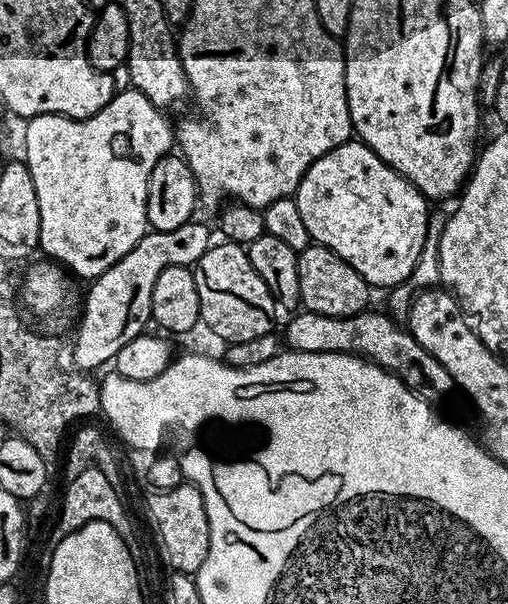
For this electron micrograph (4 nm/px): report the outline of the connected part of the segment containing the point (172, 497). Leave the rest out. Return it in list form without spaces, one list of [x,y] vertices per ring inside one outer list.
[[[183,483],[165,492],[156,490],[148,500],[148,512],[160,539],[160,552],[172,572],[195,574],[204,567],[210,550],[210,522],[206,518],[206,502],[195,484]]]

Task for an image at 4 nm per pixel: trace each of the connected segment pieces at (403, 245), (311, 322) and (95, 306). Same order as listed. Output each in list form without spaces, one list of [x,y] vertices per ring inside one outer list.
[[[353,138],[315,160],[296,188],[294,199],[313,241],[350,262],[350,266],[354,266],[354,270],[358,270],[373,289],[391,290],[411,281],[412,271],[428,237],[429,201],[408,179],[386,166],[386,162],[382,162],[382,158],[378,158],[378,154],[359,139]]]
[[[300,310],[295,313],[296,317],[288,324],[288,329],[282,332],[282,340],[285,345],[293,352],[309,352],[310,354],[330,354],[331,352],[348,352],[351,356],[359,356],[373,364],[380,365],[387,372],[393,372],[394,375],[403,382],[412,392],[416,392],[428,404],[441,406],[448,404],[452,400],[452,395],[457,395],[458,389],[454,378],[450,378],[450,370],[438,362],[424,349],[416,339],[413,338],[407,327],[395,324],[391,320],[391,315],[383,316],[380,312],[365,310],[354,314],[353,316],[327,316],[307,310]]]
[[[193,218],[187,220],[182,226],[177,226],[175,230],[169,232],[158,232],[155,230],[149,230],[144,233],[144,237],[140,239],[134,246],[134,250],[130,250],[126,255],[122,257],[118,262],[114,262],[114,266],[107,268],[101,276],[96,277],[95,280],[91,281],[90,287],[92,288],[88,292],[88,297],[85,295],[82,300],[82,315],[79,317],[78,323],[74,328],[74,337],[76,336],[76,364],[75,367],[80,370],[92,370],[88,368],[100,368],[104,363],[115,361],[118,350],[122,350],[122,346],[126,346],[126,342],[130,342],[134,338],[138,338],[145,331],[144,328],[147,324],[150,324],[152,320],[152,299],[154,298],[154,282],[158,282],[158,274],[162,274],[162,270],[166,270],[170,266],[178,266],[179,264],[185,266],[195,265],[197,260],[202,258],[202,254],[206,254],[206,250],[211,248],[214,243],[214,237],[212,232],[204,224],[199,224],[199,219]]]

